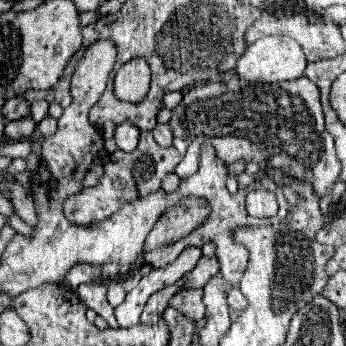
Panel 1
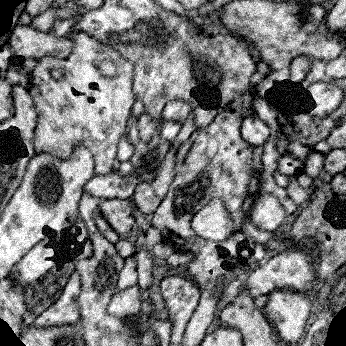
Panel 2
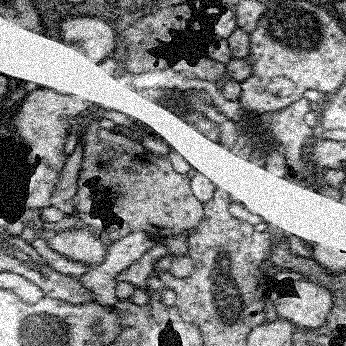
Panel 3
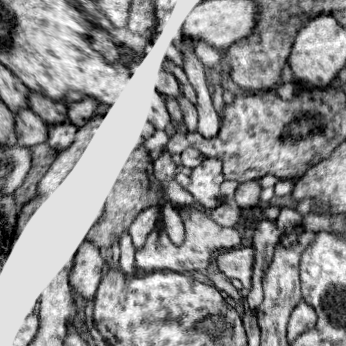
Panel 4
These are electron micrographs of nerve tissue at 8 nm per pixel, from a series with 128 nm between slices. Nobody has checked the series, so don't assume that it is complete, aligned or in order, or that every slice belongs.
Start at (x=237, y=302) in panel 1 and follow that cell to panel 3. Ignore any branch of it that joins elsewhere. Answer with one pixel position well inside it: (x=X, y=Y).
(x=100, y=280)

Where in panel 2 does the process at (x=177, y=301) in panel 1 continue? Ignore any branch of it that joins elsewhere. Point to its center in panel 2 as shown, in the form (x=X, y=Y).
(x=118, y=213)

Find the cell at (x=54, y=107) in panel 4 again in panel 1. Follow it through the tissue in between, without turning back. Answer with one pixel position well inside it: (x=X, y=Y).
(x=14, y=109)

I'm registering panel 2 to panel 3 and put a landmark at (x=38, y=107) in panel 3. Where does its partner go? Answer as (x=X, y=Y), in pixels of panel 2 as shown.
(x=230, y=297)

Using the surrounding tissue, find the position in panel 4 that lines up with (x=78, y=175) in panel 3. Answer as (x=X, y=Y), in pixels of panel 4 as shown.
(x=182, y=265)

